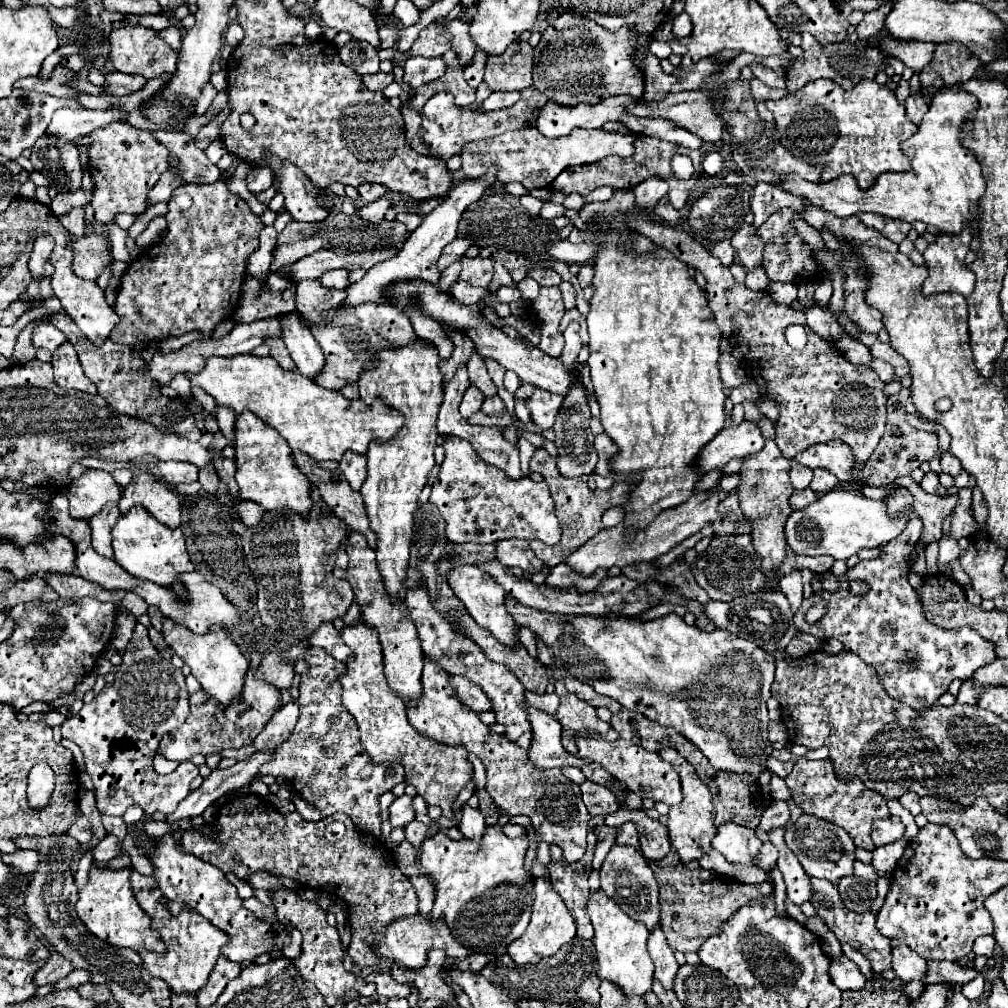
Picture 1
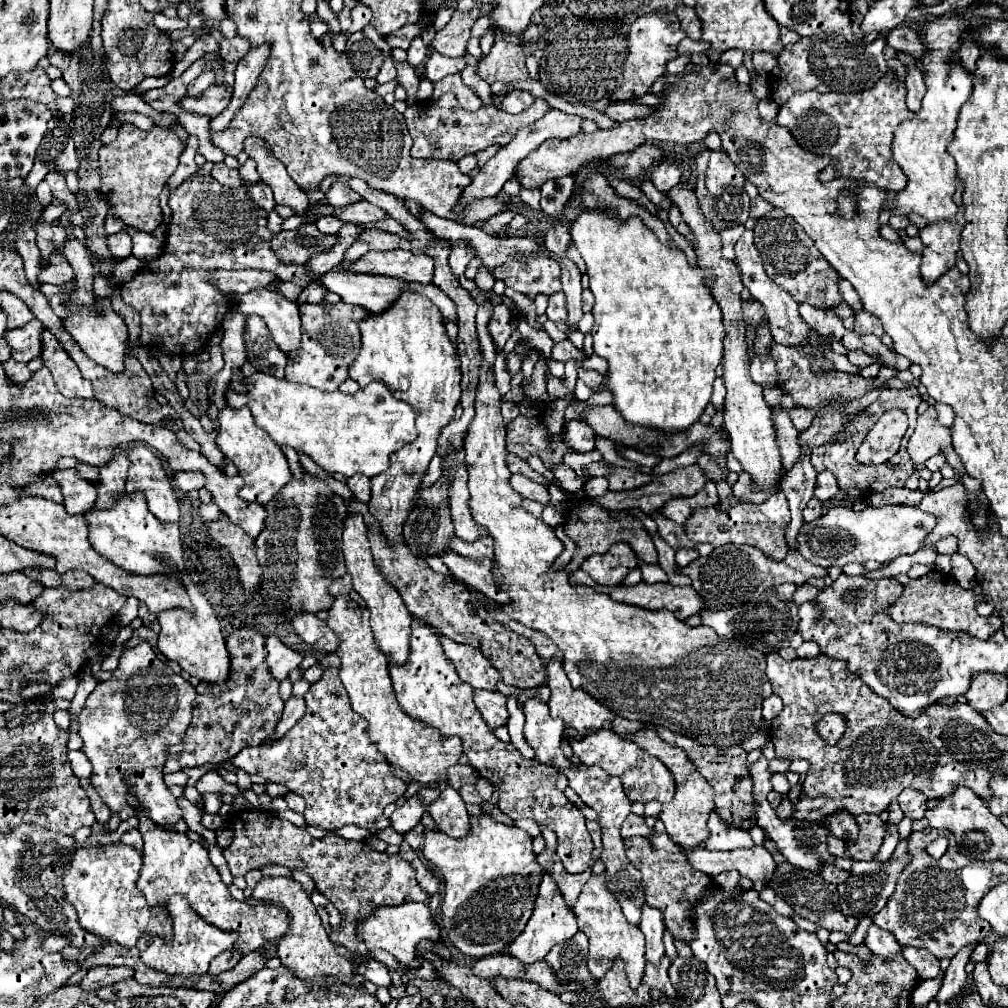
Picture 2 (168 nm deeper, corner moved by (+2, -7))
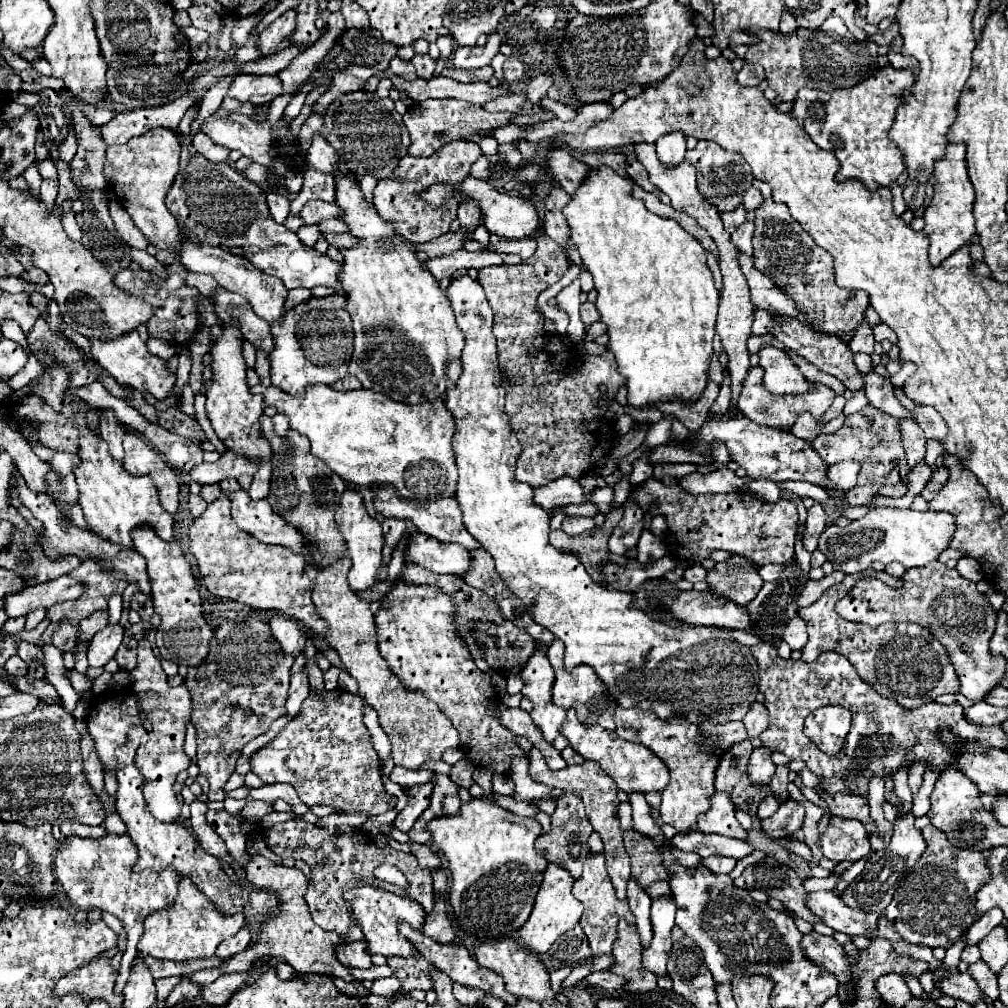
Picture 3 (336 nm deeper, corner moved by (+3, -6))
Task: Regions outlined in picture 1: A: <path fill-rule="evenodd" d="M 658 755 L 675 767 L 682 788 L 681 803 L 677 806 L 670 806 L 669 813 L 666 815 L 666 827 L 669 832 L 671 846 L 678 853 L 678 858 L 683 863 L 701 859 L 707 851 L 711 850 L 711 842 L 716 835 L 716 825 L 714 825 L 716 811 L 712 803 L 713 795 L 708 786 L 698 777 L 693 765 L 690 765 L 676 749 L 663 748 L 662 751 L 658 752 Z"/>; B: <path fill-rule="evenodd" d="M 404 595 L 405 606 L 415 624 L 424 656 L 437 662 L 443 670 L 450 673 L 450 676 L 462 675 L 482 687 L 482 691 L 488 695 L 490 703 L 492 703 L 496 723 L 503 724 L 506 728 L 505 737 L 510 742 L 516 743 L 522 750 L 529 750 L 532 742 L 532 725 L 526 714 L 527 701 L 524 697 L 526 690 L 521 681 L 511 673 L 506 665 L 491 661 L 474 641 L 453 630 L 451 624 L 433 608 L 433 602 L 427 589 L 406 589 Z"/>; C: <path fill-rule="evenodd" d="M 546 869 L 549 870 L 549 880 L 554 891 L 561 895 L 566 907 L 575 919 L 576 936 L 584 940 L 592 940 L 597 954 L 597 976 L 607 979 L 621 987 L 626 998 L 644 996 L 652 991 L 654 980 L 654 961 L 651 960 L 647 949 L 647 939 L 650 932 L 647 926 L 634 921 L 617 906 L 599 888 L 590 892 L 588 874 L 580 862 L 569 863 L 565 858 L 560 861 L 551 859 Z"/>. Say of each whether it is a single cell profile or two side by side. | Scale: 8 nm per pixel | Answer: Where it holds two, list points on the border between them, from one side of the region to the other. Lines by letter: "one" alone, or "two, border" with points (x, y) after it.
A: one
B: one
C: two, border (590, 892), (586, 898), (586, 912), (593, 929), (592, 940)

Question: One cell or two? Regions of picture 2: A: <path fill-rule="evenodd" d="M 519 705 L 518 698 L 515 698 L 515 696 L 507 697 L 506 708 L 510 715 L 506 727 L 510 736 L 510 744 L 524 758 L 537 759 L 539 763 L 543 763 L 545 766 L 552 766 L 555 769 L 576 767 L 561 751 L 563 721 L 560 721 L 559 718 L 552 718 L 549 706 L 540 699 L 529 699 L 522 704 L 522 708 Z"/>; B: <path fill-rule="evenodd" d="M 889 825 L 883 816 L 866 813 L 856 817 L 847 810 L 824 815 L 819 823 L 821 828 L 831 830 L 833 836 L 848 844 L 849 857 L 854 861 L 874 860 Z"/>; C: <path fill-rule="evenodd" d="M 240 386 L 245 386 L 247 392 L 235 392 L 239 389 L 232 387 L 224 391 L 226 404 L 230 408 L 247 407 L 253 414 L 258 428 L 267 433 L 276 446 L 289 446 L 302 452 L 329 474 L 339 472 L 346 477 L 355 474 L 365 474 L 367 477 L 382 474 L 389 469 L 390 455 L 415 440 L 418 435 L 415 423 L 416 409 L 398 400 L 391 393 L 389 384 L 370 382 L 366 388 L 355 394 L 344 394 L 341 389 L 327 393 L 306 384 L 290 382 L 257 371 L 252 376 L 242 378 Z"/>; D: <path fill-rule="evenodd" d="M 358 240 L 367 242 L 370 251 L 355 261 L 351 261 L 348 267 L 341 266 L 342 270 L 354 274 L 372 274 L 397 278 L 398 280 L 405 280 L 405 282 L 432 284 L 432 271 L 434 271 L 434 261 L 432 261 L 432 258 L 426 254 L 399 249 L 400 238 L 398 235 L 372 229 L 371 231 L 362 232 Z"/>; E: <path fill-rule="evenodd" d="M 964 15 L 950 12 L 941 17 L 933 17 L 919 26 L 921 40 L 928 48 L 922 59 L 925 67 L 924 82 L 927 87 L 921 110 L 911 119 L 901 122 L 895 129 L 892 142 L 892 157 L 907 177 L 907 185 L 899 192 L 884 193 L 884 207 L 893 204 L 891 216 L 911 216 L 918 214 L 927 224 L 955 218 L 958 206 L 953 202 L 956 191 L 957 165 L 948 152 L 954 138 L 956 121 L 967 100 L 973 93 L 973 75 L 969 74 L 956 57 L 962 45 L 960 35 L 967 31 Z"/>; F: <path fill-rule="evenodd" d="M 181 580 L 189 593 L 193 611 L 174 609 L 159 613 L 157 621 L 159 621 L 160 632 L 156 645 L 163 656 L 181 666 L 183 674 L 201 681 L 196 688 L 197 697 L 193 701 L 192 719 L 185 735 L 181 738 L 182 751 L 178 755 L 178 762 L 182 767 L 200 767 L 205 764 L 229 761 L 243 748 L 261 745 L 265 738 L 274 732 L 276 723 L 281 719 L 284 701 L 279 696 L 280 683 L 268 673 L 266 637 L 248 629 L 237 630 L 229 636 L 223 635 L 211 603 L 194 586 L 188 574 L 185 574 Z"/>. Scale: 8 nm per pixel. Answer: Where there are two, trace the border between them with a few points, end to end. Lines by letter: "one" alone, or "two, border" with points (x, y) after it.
A: two, border (522, 708), (524, 716), (523, 737), (533, 751), (535, 758)
B: two, border (857, 817), (859, 828), (857, 839), (847, 843)
C: one
D: two, border (398, 249), (384, 250), (370, 251)
E: one
F: two, border (226, 636), (225, 646), (230, 658), (227, 684), (217, 686), (201, 681)

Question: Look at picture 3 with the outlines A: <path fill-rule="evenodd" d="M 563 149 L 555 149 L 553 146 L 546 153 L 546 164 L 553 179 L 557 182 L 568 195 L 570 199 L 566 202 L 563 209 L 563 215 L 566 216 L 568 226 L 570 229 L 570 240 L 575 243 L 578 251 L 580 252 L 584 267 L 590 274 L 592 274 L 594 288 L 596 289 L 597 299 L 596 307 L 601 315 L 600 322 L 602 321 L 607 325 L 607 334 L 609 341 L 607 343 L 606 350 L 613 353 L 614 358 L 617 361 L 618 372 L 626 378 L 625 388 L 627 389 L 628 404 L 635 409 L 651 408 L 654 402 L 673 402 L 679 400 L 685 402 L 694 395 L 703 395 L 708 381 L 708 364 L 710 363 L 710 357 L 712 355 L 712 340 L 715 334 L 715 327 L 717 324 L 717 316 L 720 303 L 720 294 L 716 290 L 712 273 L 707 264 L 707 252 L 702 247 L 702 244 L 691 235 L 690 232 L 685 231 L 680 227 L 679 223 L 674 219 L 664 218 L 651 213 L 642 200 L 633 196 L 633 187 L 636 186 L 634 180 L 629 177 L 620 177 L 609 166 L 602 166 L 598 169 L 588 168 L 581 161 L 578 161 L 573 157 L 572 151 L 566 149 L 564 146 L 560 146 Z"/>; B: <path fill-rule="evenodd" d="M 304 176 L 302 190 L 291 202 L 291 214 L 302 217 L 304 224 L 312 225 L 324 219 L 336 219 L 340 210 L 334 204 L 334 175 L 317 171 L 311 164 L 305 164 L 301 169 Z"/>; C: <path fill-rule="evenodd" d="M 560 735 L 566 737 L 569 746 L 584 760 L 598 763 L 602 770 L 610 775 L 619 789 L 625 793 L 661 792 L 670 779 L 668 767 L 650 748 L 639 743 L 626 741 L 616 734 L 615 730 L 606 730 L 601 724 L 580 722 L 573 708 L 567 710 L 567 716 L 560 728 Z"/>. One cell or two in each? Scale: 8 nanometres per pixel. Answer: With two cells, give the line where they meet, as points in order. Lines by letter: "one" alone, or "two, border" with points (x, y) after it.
A: two, border (589, 168), (580, 182), (571, 196)
B: two, border (332, 202), (322, 199), (310, 199), (301, 208), (300, 213)
C: one

